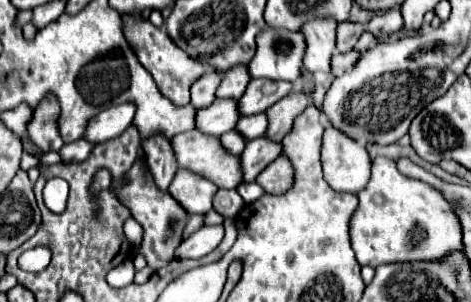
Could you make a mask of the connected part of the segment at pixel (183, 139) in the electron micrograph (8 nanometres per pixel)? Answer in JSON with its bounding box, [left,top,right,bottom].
[171,131,241,189]

